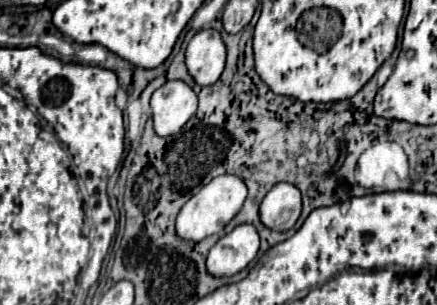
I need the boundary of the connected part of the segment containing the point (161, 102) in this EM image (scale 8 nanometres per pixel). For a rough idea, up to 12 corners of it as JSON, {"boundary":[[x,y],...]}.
{"boundary":[[184,81],[150,99],[156,135],[176,135],[196,113]]}

